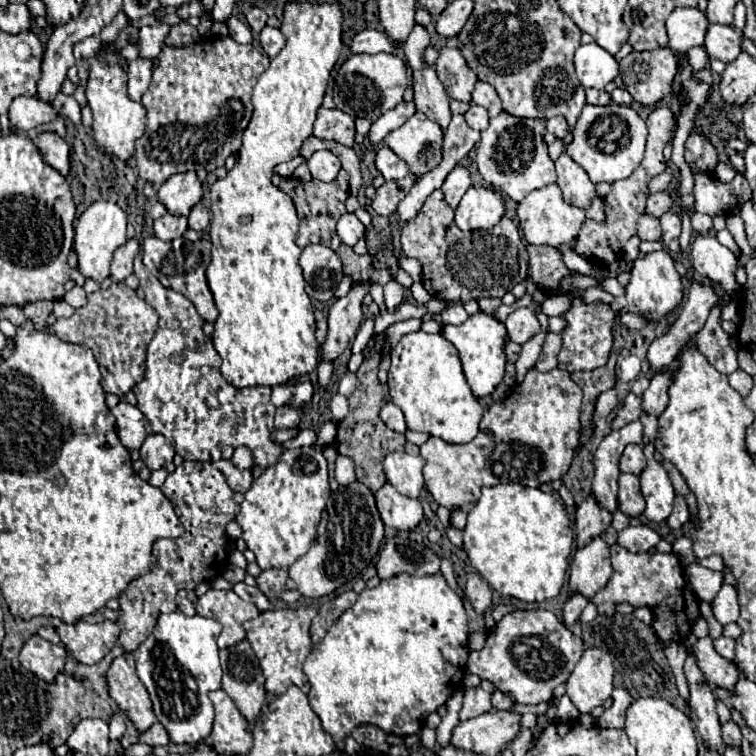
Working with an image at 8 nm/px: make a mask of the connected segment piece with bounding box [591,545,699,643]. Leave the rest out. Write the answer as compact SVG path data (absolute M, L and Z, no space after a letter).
M613 545L611 547L611 563L613 563L613 575L605 587L601 587L593 597L591 603L597 607L599 615L615 615L615 605L627 601L635 607L649 607L655 613L651 627L655 627L655 633L661 643L667 643L671 639L685 637L695 619L699 617L699 601L693 595L691 587L685 581L683 567L679 563L679 557L673 553L629 553L627 549Z

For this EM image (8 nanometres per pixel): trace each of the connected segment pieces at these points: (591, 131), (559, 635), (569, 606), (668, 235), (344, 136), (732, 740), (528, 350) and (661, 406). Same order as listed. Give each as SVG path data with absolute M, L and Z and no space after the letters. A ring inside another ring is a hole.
M609 103L603 107L585 105L577 125L573 127L573 143L567 145L565 151L577 165L587 171L593 183L613 183L629 177L631 171L635 171L635 167L641 163L645 151L645 137L645 121L631 107L617 103Z
M545 609L511 611L489 631L481 651L471 651L467 671L489 679L499 691L519 705L537 705L553 699L553 689L567 681L583 653L583 641ZM575 645L575 647L573 647Z
M571 593L569 599L567 599L567 603L565 603L565 607L563 607L563 619L565 619L567 623L575 623L587 603L589 603L589 599L587 599L585 595L581 595L581 593Z
M667 211L661 217L661 229L663 229L663 243L667 251L677 253L679 251L679 235L681 235L681 215L675 211Z
M321 107L317 113L317 123L313 129L317 139L331 139L345 147L353 147L355 141L355 119L339 109Z
M727 721L721 727L723 727L723 741L725 741L725 745L739 747L741 745L741 731L739 731L739 727L733 721Z
M535 303L535 313L537 313L537 319L539 319L539 323L541 323L541 331L539 331L535 337L531 337L531 339L523 345L523 351L521 351L521 355L519 355L517 363L515 363L515 367L517 367L515 387L523 381L523 377L527 375L527 371L535 365L535 361L537 361L537 357L539 357L539 353L541 353L541 347L543 347L543 341L545 341L545 335L549 333L549 323L547 323L549 317L543 313L541 303Z
M677 355L675 361L673 361L667 369L663 369L661 373L657 373L657 375L651 379L649 389L643 393L643 411L653 413L653 415L657 415L657 417L665 411L667 401L669 401L667 391L669 391L669 387L671 387L671 383L673 383L673 375L675 375L675 371L677 371L679 367L681 367L681 359L679 359L679 355Z

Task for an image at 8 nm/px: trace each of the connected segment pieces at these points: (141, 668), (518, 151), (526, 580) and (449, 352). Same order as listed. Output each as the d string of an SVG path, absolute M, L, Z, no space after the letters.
M181 611L159 615L155 631L133 651L137 675L147 687L153 711L159 723L167 729L173 743L195 745L211 735L213 707L207 697L209 691L221 689L221 665L217 637L221 623L209 617L187 617Z
M505 111L501 115L493 117L489 127L481 133L481 141L477 143L477 159L475 161L477 161L477 167L479 167L479 173L483 175L483 179L487 183L491 183L493 189L509 195L517 203L523 201L531 191L541 189L547 183L553 183L555 167L547 155L547 143L543 141L543 133L545 133L545 123L541 119L519 119Z
M513 483L483 487L483 495L469 511L463 529L463 549L477 573L497 593L527 603L541 603L559 595L569 567L571 545L573 529L561 501L541 489Z
M415 331L403 335L401 341L391 351L391 369L389 369L387 385L389 385L391 401L403 411L407 427L411 431L423 431L447 443L469 443L479 433L479 421L483 409L479 401L473 397L471 389L467 387L455 347L441 333L431 335L425 331Z

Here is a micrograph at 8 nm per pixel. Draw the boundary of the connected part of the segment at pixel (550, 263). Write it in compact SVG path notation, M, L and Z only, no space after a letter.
M527 245L527 253L529 253L529 277L549 293L557 287L557 283L565 275L571 273L555 247Z

